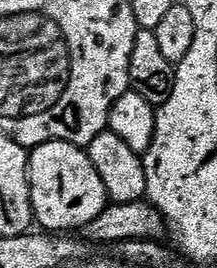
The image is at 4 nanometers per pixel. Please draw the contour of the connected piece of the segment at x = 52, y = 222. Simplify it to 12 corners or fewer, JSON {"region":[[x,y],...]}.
{"region":[[63,140],[29,153],[34,219],[81,230],[108,197],[89,155]]}

